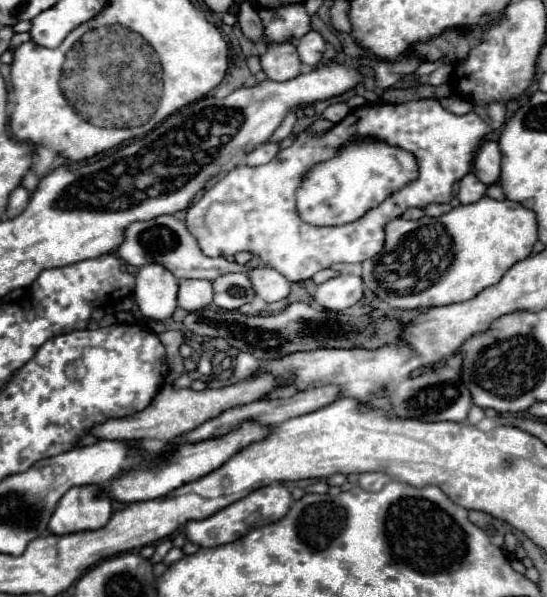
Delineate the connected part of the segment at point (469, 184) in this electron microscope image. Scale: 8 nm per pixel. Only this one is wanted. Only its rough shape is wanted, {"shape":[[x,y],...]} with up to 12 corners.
{"shape":[[473,173],[461,179],[457,197],[463,205],[479,201],[487,187]]}

